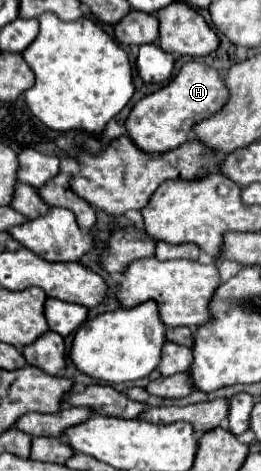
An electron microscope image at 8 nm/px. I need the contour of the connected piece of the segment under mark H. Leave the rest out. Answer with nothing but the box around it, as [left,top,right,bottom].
[126,61,228,153]

